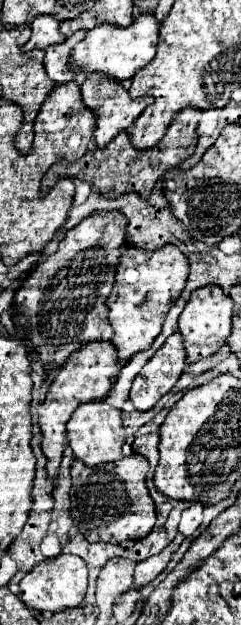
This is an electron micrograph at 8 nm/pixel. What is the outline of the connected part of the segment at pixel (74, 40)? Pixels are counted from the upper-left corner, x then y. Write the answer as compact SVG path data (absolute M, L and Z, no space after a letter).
M77 31L71 37L67 37L63 43L45 49L45 71L55 83L73 81L79 75L79 71L71 67L71 51L85 37L85 33L87 31Z

